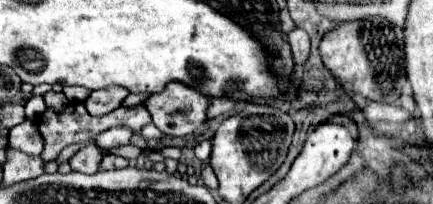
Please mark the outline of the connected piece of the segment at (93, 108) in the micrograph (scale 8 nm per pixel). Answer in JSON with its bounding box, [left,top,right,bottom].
[84,87,128,115]

